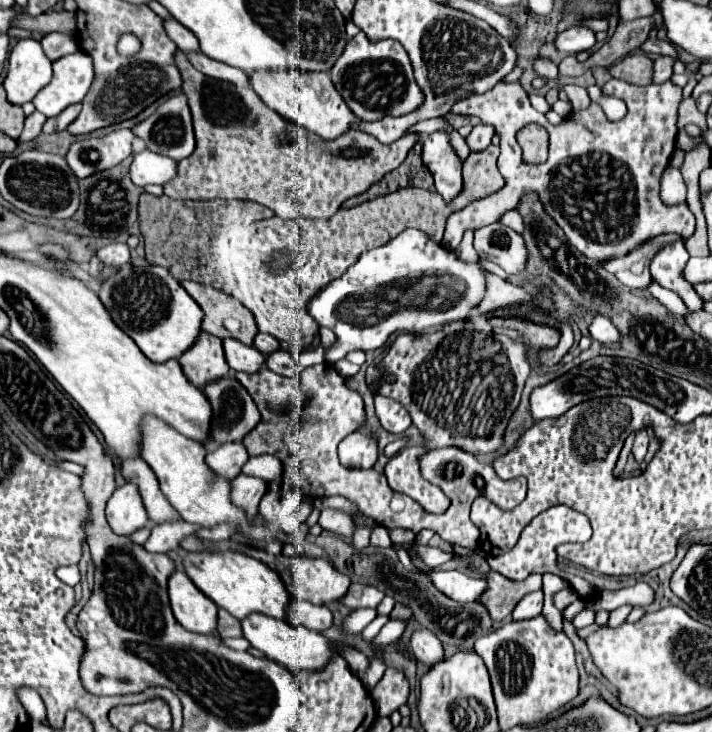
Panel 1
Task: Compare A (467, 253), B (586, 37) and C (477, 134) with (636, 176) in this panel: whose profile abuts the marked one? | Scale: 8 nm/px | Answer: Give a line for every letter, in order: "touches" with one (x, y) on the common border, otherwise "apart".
A: touches (462, 237)
B: apart
C: touches (489, 125)

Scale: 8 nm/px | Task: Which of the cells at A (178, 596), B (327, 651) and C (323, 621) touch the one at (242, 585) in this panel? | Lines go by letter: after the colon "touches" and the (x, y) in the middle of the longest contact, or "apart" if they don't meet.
A: touches (200, 589)
B: touches (264, 616)
C: touches (288, 609)

